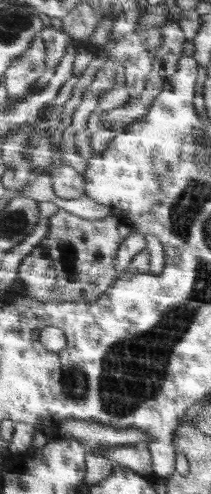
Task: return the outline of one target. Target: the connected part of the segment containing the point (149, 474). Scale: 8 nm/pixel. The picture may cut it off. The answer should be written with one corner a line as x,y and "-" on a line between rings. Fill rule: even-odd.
136,442
133,445
112,446
112,448
104,448
102,452
102,456
110,461
127,467
142,477
152,478
154,476
150,451
144,442

